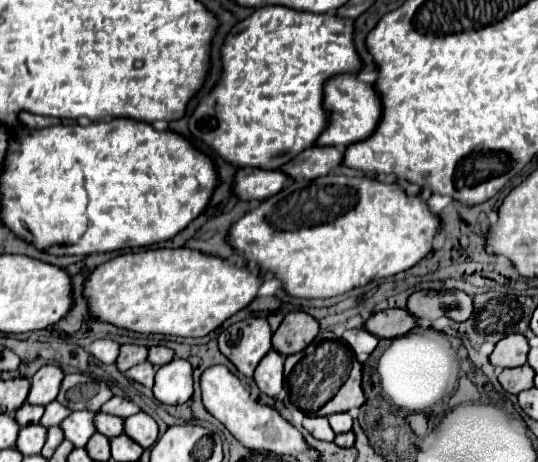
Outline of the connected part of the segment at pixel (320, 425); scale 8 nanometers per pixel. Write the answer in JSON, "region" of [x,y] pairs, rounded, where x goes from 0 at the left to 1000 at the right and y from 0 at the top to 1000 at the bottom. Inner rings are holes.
{"region":[[[567,903],[563,907],[563,924],[597,955],[619,955],[623,937],[612,929],[612,911],[604,903]]]}

